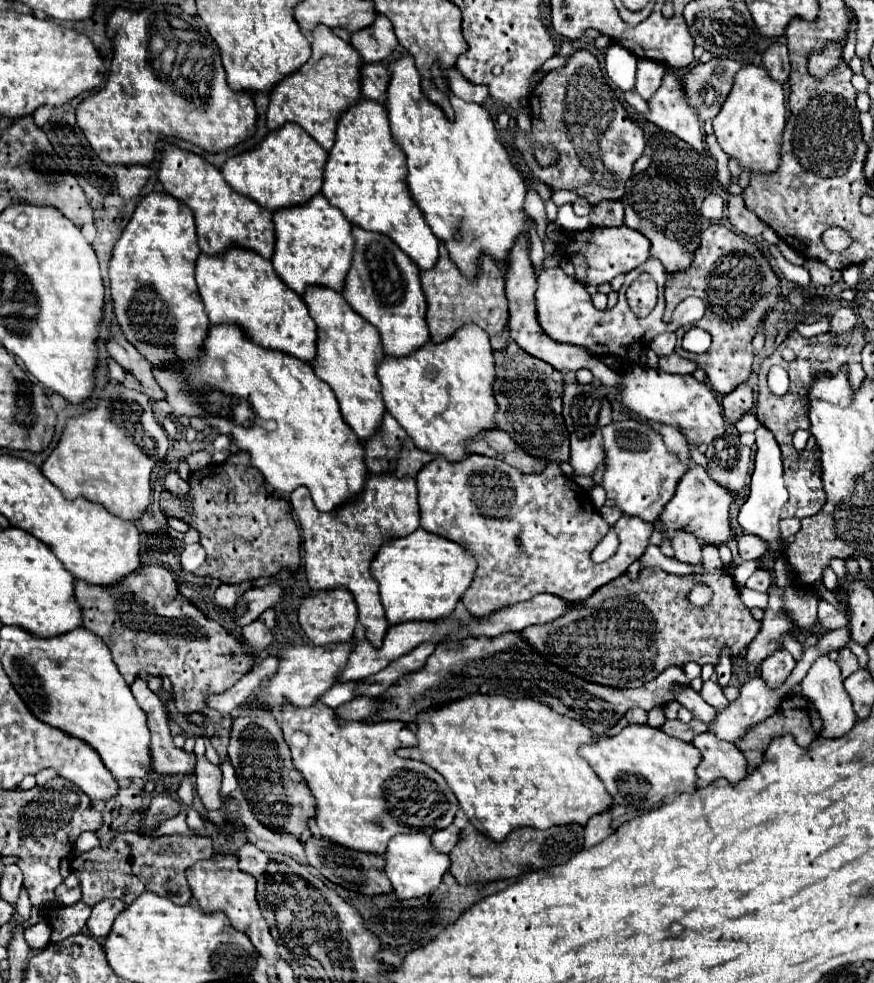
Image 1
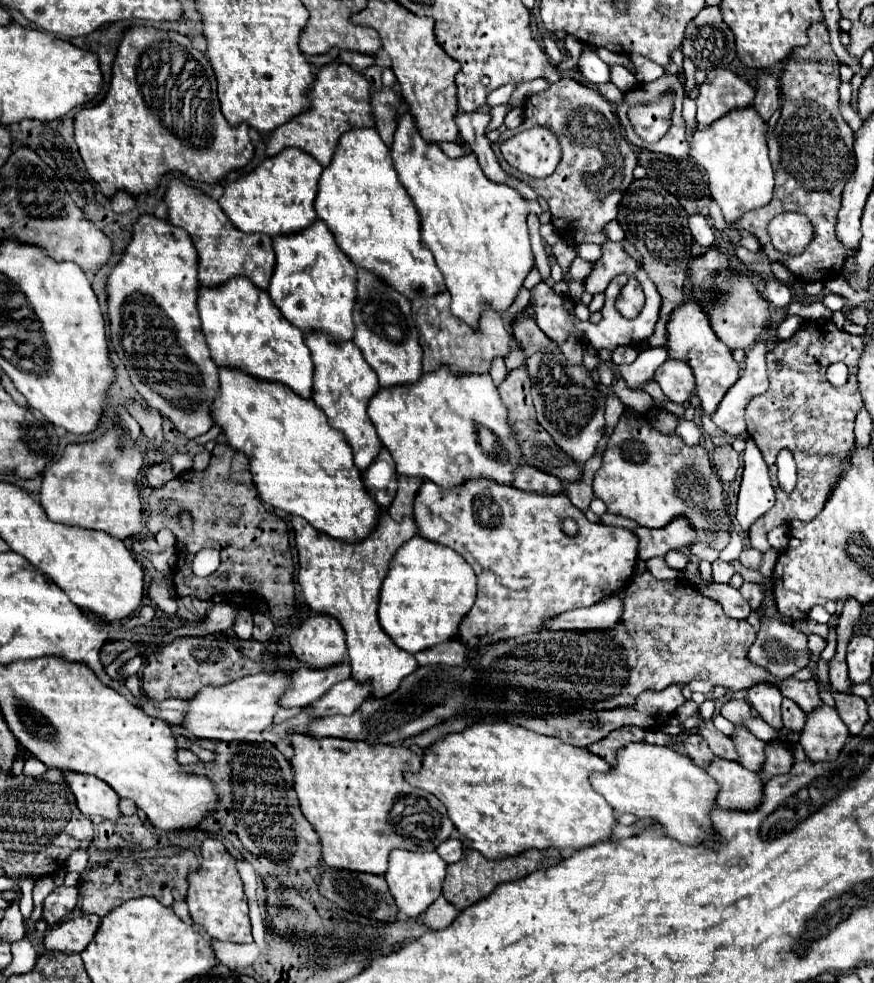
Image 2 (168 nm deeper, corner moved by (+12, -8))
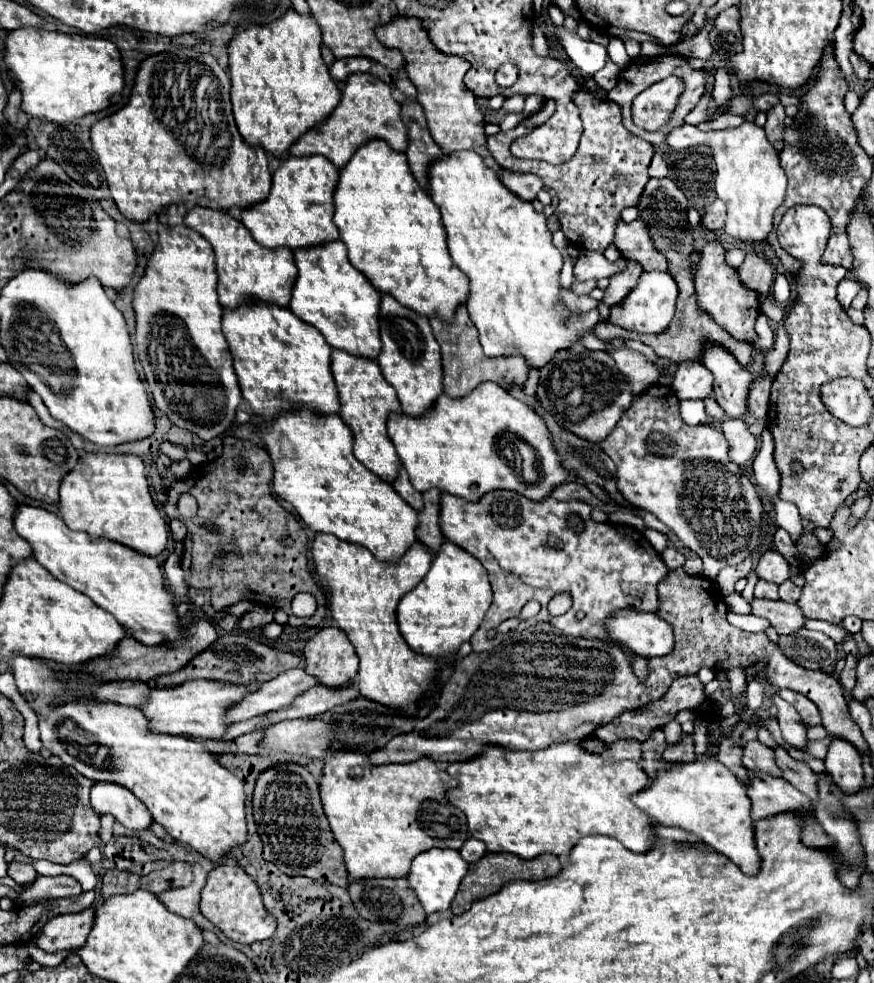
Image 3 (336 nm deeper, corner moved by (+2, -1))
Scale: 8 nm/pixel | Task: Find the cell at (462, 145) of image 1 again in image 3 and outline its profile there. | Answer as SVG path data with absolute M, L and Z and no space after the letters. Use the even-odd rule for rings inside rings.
M455 152L447 158L443 156L439 162L433 162L429 168L429 186L431 198L443 216L451 258L455 266L459 266L471 280L467 310L479 330L485 356L499 358L519 354L531 368L539 370L551 362L553 354L567 350L579 342L583 334L593 330L593 326L599 322L599 314L595 310L587 314L575 314L571 310L566 313L568 309L560 297L562 287L559 281L563 256L551 242L547 218L537 214L531 202L523 202L509 192L497 174L483 164L477 152ZM564 319L567 326L561 323Z

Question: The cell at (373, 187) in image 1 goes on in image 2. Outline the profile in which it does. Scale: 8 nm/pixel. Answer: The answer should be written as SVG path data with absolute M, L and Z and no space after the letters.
M375 127L351 129L339 137L333 159L319 179L315 211L355 265L377 273L407 297L413 297L415 291L433 295L445 289L431 251L421 245L419 213L399 183L389 147Z

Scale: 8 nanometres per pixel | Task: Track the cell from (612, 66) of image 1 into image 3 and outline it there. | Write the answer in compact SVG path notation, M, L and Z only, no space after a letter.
M557 26L553 30L553 38L563 46L569 60L585 76L593 76L595 72L599 72L605 66L605 60L607 60L607 48L605 46L595 44L595 42L587 42L577 32L569 32L563 26Z

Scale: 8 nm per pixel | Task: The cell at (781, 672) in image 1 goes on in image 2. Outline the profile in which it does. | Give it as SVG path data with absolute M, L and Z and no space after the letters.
M761 681L755 683L751 689L747 689L747 701L751 703L751 707L759 713L759 717L763 717L771 727L781 729L781 691L779 687L775 687L773 683Z

